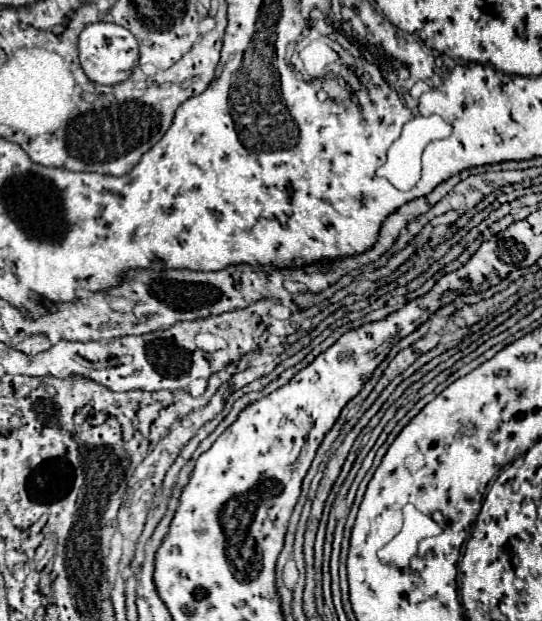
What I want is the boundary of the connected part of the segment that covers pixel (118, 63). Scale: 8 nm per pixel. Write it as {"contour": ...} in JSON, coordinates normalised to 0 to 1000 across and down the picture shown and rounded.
{"contour":[[[170,37],[148,53],[148,105],[155,118],[185,137],[214,137],[236,127],[255,98],[255,69],[244,53],[210,37]]]}

